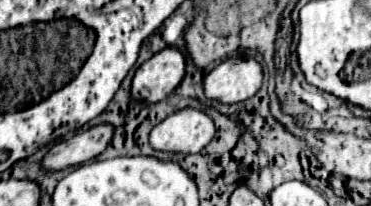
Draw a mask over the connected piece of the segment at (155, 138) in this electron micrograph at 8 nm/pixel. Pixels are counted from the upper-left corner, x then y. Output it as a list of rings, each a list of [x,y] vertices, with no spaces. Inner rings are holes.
[[[185,107],[155,125],[149,135],[149,143],[153,149],[159,151],[199,153],[213,137],[213,119],[203,109]]]

